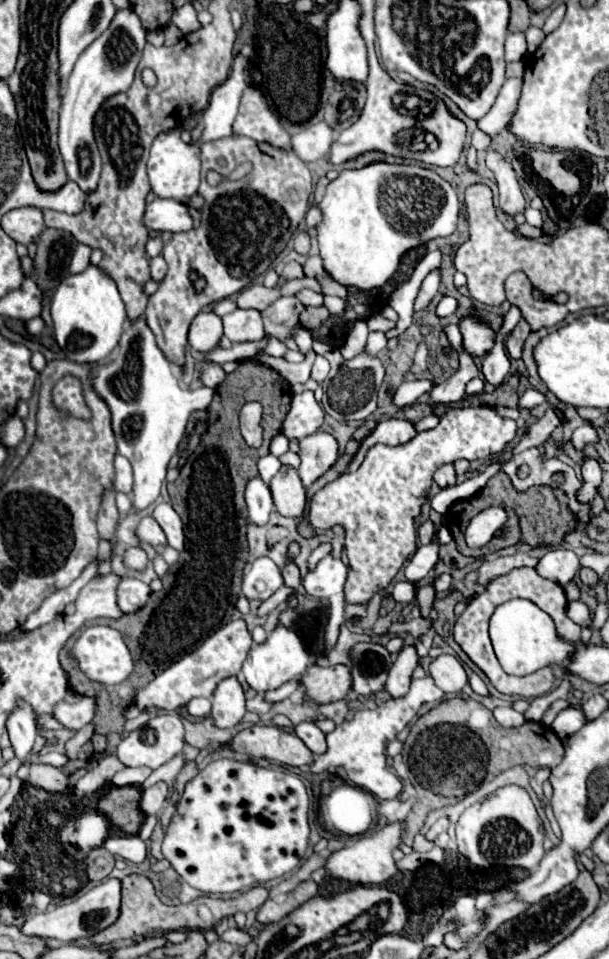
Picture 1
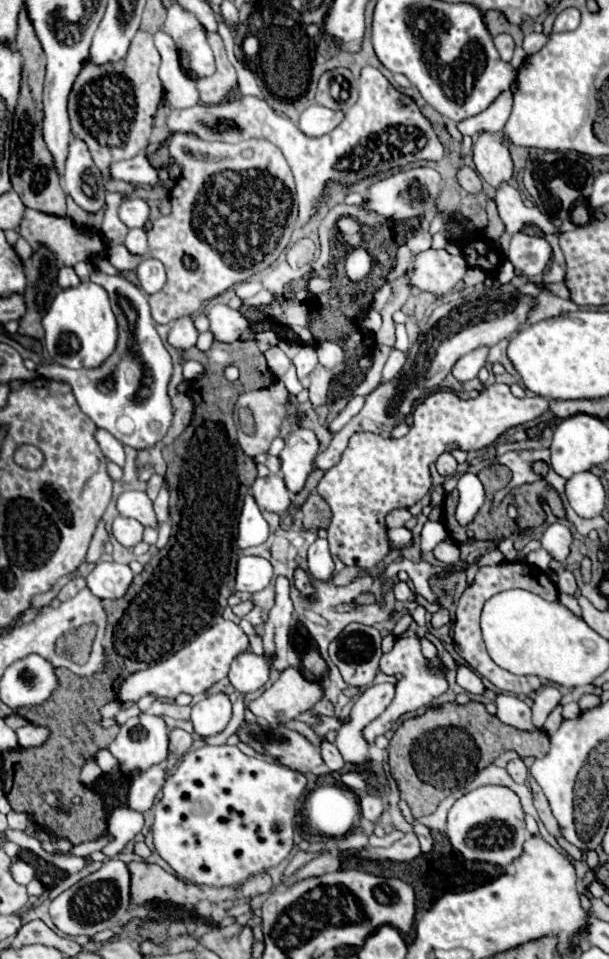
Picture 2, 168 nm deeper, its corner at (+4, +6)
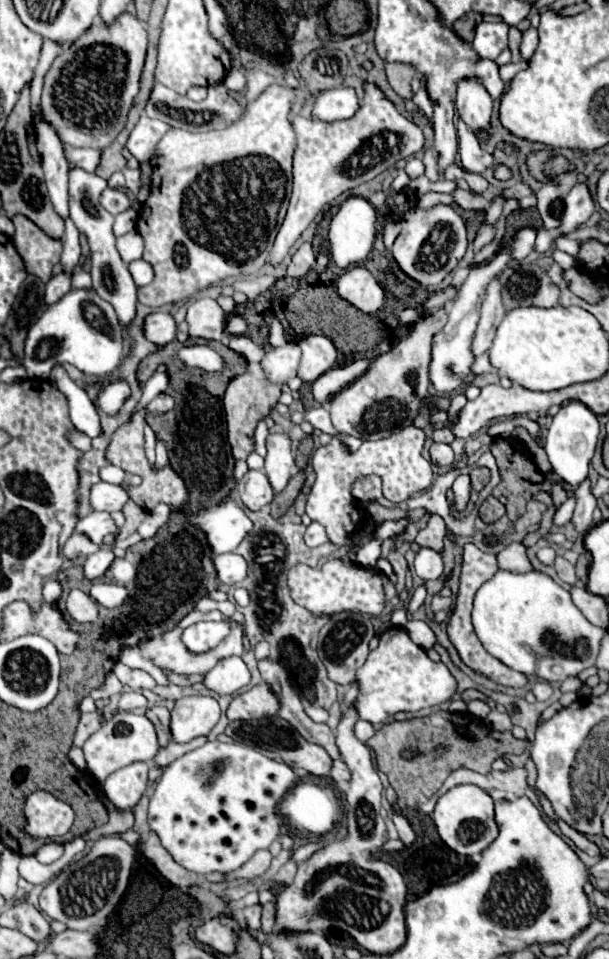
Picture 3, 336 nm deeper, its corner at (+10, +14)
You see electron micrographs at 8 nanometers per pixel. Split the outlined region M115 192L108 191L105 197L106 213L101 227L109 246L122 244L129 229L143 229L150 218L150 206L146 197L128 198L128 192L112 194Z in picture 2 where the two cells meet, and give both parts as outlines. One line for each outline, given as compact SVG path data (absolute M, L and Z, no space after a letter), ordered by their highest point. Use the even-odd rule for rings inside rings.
M108 191L105 197L106 213L102 222L101 232L108 238L109 246L122 244L128 234L127 228L118 216L119 204L128 198L128 192L125 194L112 194L116 191Z
M144 196L142 198L126 198L119 204L118 216L127 228L143 229L150 218L150 206L147 198Z

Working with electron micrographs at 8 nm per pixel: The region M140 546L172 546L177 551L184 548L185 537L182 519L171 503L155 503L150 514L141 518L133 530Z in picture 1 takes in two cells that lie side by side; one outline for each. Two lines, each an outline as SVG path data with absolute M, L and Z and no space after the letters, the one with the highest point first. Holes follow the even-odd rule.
M156 502L151 508L150 515L160 525L162 531L164 531L167 545L172 546L177 551L183 550L185 537L182 519L172 508L171 503Z
M150 514L140 519L133 533L140 546L148 547L146 544L150 544L150 546L160 546L158 549L162 549L167 545L164 531Z

